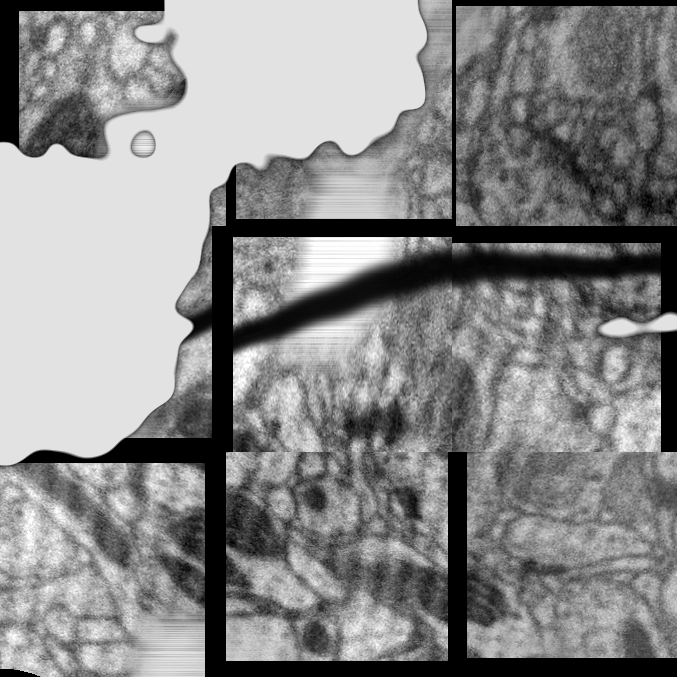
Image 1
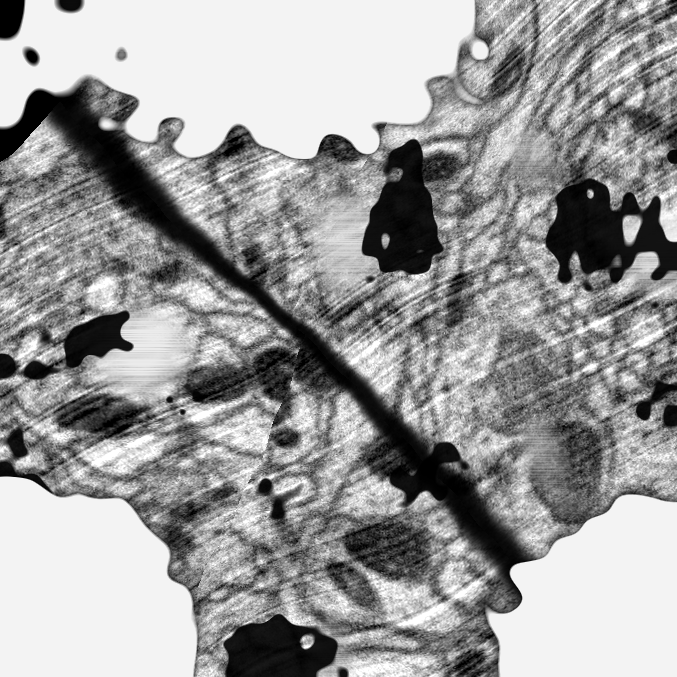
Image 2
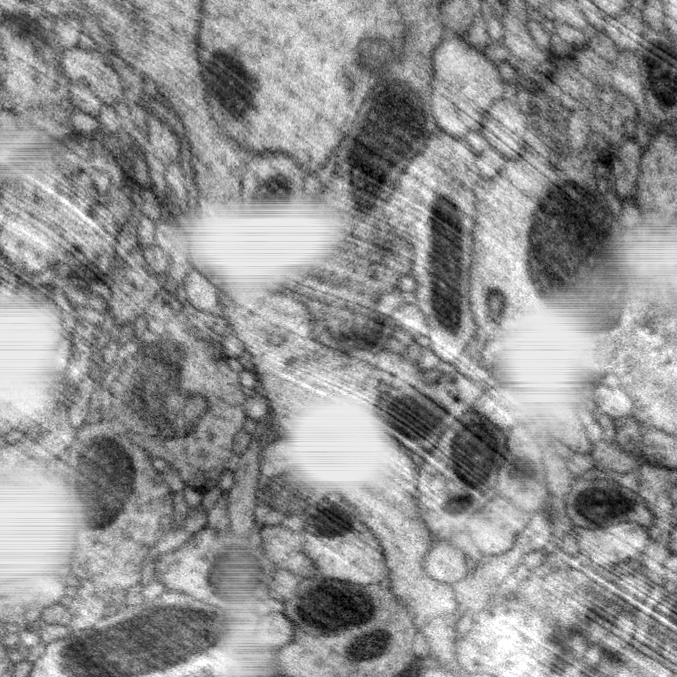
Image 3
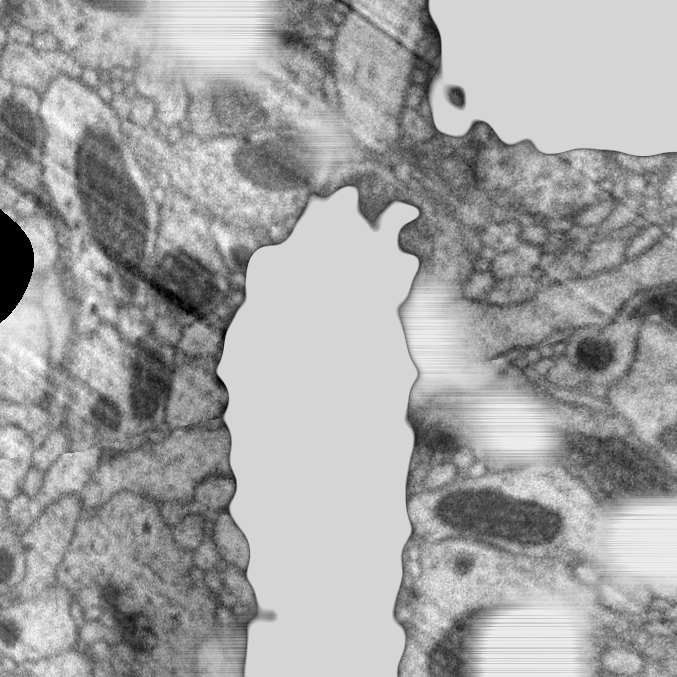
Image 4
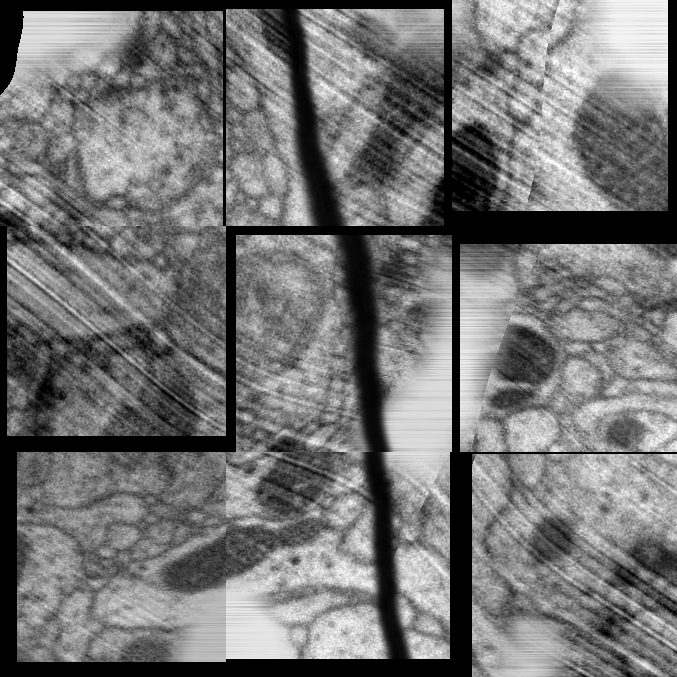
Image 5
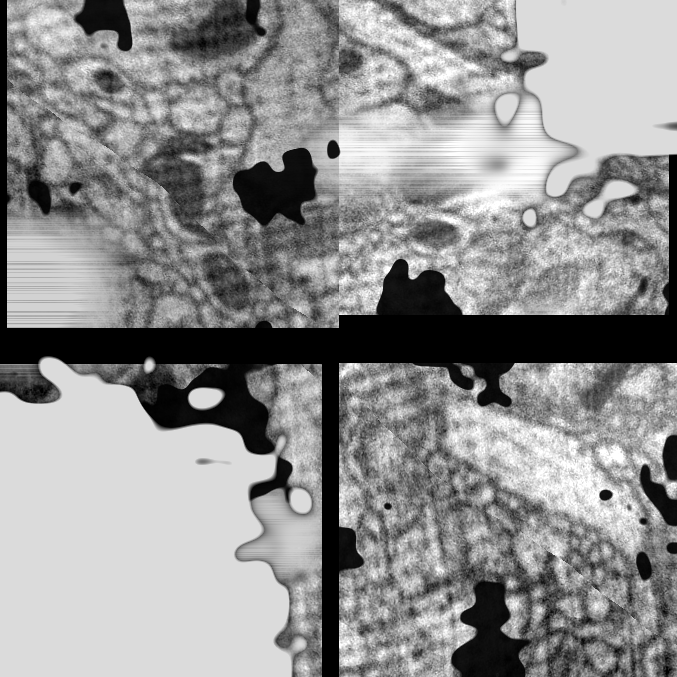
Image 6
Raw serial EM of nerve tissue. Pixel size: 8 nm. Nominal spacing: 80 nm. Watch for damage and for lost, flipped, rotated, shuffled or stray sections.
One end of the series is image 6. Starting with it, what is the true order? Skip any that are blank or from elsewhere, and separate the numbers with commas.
6, 5, 4, 3, 2, 1

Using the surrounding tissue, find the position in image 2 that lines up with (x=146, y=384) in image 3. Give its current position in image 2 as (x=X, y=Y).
(x=526, y=372)

